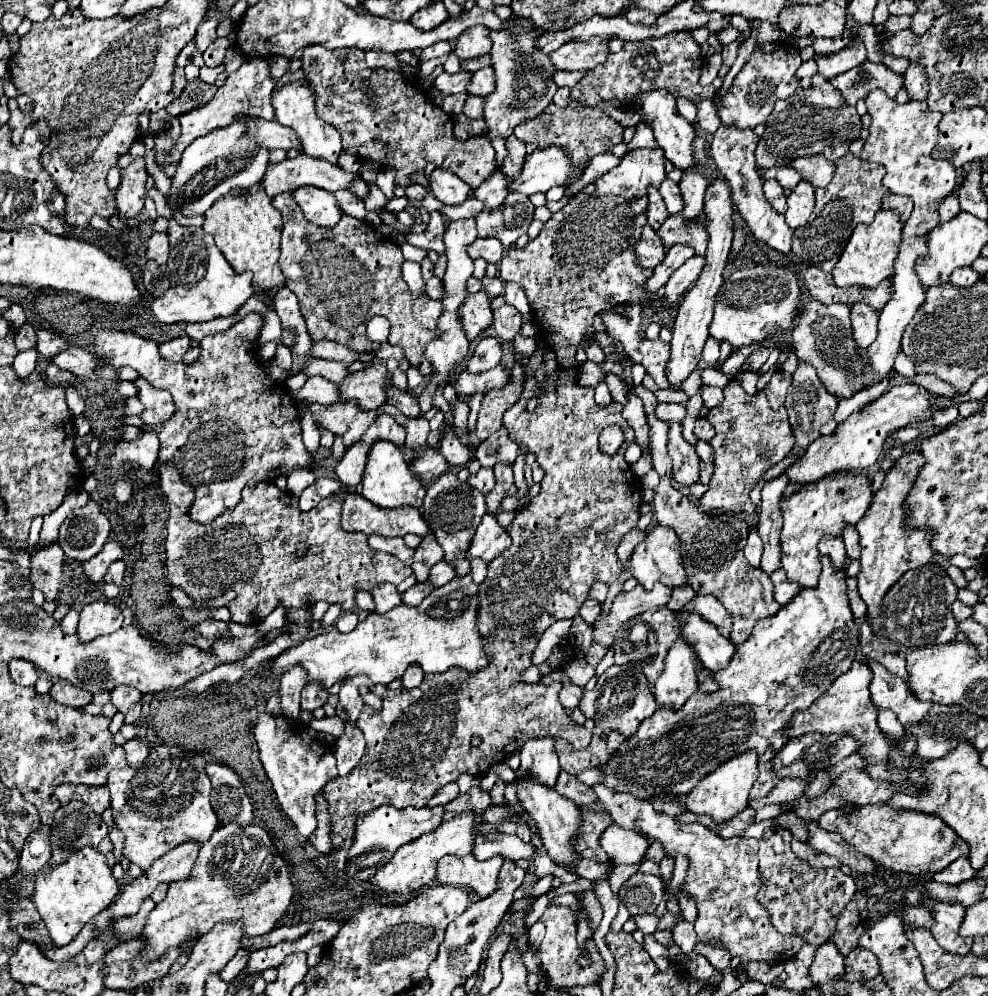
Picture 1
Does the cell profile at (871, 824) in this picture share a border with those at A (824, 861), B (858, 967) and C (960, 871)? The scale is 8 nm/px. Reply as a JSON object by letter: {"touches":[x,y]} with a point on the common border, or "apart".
{"A":"apart","B":"apart","C":{"touches":[950,864]}}

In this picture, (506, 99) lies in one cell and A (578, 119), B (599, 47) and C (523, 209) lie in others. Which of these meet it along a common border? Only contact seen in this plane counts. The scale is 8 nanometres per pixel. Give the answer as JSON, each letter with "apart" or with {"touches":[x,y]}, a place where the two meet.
{"A":{"touches":[531,117]},"B":{"touches":[551,61]},"C":"apart"}

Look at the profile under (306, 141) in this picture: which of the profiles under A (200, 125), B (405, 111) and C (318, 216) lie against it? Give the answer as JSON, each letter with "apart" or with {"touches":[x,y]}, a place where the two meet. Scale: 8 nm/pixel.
{"A":{"touches":[272,104]},"B":{"touches":[320,117]},"C":"apart"}

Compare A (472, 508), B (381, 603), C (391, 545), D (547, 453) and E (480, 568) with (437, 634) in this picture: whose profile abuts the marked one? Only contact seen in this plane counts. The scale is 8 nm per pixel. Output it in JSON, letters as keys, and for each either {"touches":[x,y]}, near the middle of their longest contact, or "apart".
{"A":{"touches":[462,576]},"B":{"touches":[387,611]},"C":"apart","D":{"touches":[480,637]},"E":{"touches":[472,579]}}

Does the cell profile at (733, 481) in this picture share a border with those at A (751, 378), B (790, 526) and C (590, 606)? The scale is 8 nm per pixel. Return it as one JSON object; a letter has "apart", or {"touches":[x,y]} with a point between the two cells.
{"A":{"touches":[743,387]},"B":"apart","C":"apart"}

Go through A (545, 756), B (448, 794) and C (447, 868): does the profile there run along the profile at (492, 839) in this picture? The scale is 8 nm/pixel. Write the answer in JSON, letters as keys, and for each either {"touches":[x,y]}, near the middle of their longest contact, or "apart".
{"A":"apart","B":"apart","C":{"touches":[489,857]}}

